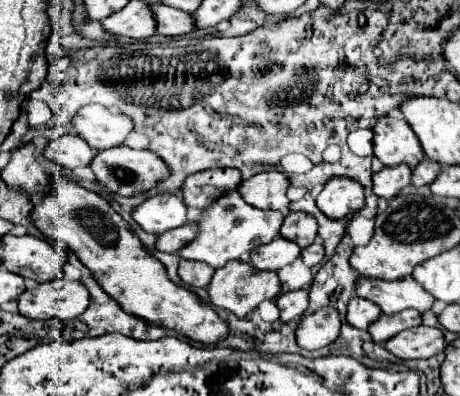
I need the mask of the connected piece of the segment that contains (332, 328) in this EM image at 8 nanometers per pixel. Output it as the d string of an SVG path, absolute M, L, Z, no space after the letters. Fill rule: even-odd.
M319 308L313 314L301 318L297 326L297 344L305 350L317 350L329 346L339 336L341 320L335 308Z

